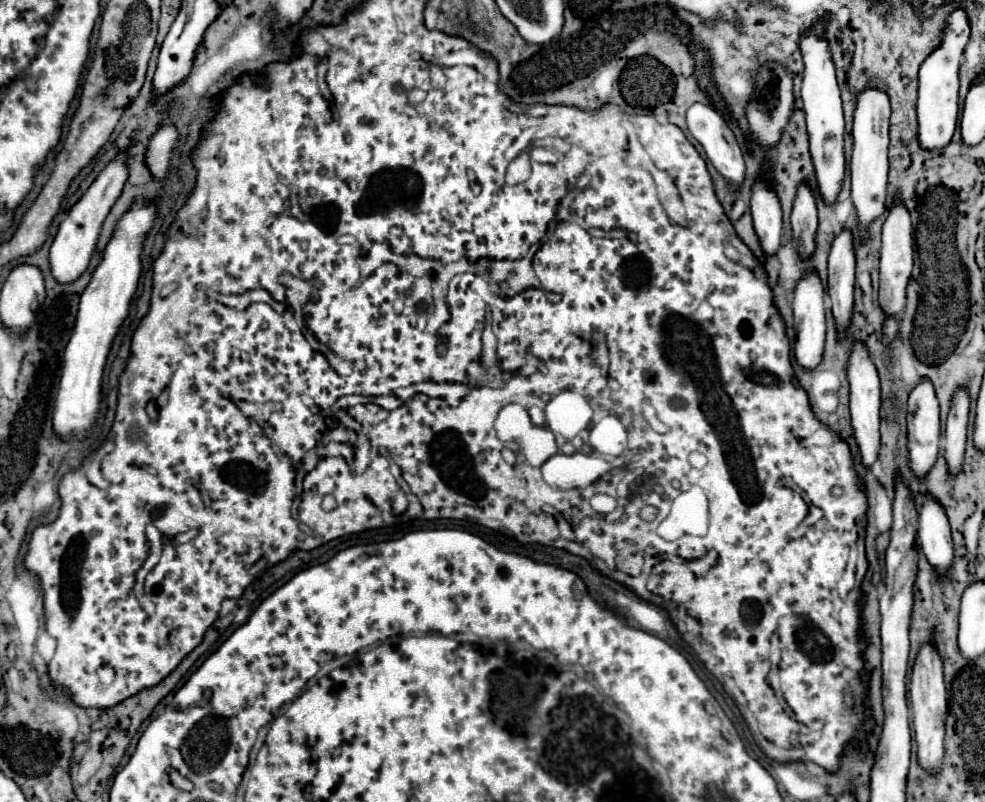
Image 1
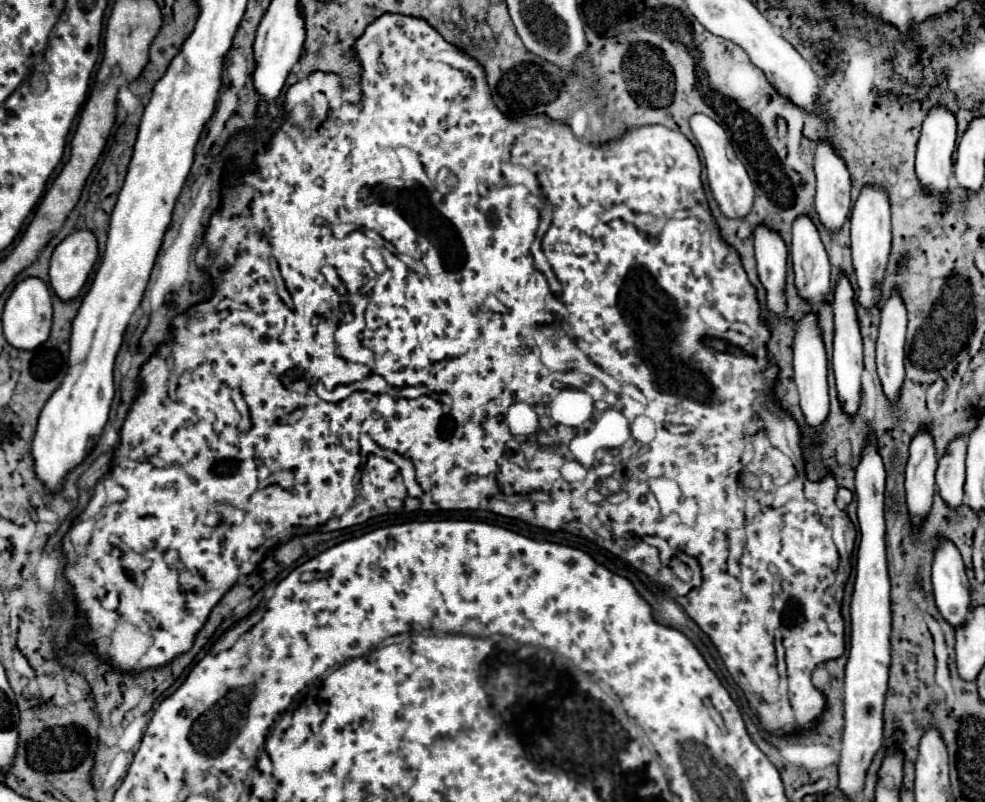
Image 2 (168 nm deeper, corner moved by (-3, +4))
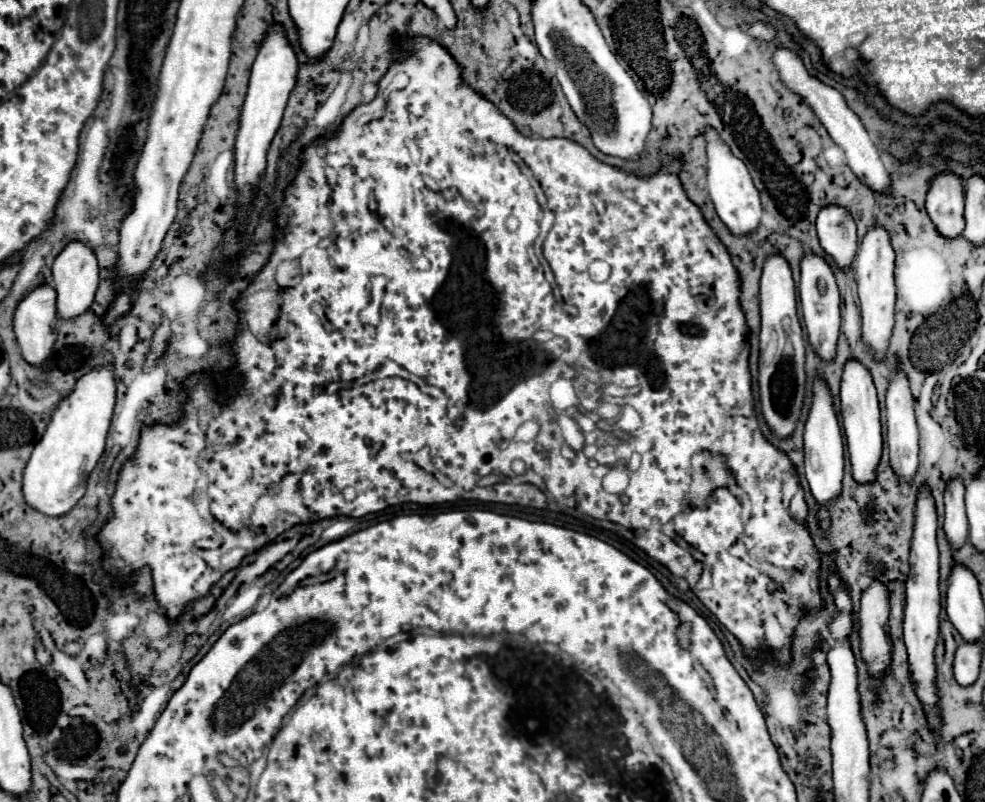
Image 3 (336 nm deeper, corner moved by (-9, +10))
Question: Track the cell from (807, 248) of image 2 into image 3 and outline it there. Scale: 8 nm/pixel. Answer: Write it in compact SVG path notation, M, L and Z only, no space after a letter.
M806 254L802 260L802 278L800 278L800 302L802 316L808 330L808 344L822 362L832 362L836 356L836 340L840 328L840 294L834 280L834 274L824 258Z

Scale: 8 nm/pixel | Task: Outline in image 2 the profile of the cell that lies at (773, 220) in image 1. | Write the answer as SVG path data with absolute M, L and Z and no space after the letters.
M760 224L754 230L754 250L758 262L758 276L768 292L768 308L774 314L786 310L784 284L786 284L786 258L788 248L778 230L768 224Z

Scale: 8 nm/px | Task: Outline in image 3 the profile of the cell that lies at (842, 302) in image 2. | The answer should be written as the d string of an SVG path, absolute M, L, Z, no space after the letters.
M856 360L846 362L840 386L840 402L842 402L842 424L844 436L850 452L852 476L858 484L870 484L876 480L880 456L882 456L882 430L880 430L880 410L876 388L870 378L870 372Z

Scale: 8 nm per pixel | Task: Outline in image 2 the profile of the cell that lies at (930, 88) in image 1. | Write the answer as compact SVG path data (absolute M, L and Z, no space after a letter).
M932 106L926 120L922 122L918 152L916 152L916 174L928 190L932 190L932 192L948 190L948 178L954 168L954 164L952 164L954 148L956 148L956 118L954 118L954 114L944 106Z

